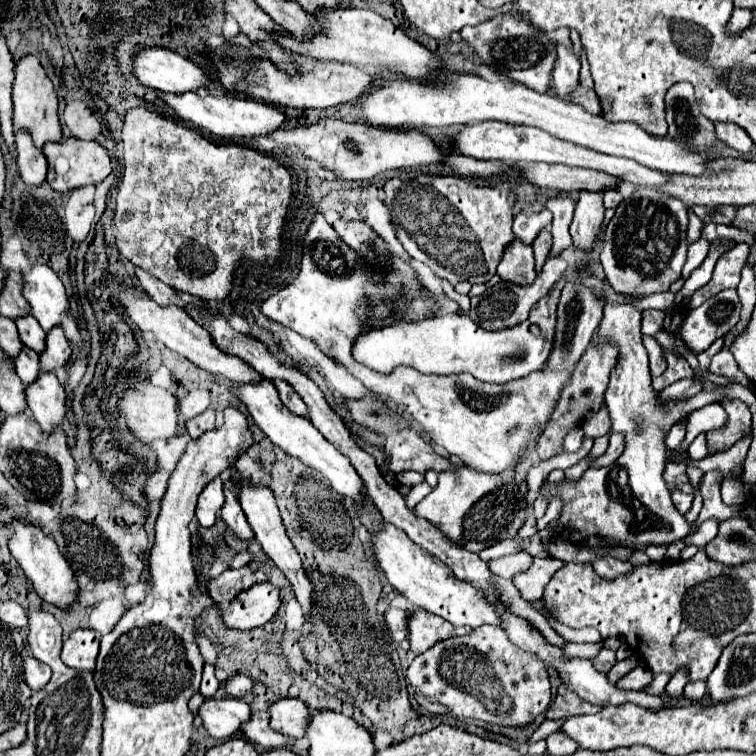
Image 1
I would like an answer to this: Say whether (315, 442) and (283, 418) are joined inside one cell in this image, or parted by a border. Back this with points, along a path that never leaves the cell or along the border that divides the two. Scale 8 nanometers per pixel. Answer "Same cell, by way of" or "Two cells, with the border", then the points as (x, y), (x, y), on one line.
Same cell, by way of (300, 429)

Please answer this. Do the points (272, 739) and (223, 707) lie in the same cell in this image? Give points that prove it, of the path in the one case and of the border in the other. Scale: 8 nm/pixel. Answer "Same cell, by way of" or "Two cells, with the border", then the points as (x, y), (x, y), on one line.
Two cells, with the border (240, 735), (241, 725), (244, 722), (246, 722), (246, 720), (249, 720), (249, 715), (251, 715), (251, 712)

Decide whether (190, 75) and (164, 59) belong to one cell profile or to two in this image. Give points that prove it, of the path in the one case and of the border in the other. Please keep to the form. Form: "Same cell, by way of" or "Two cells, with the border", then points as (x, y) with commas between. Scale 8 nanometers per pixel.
Same cell, by way of (174, 75)

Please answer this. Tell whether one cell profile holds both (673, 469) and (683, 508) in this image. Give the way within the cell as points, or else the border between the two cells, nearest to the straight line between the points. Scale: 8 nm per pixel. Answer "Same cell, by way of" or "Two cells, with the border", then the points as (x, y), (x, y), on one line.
Two cells, with the border (671, 491), (673, 489), (678, 489), (683, 493), (692, 494), (692, 496), (694, 496)

